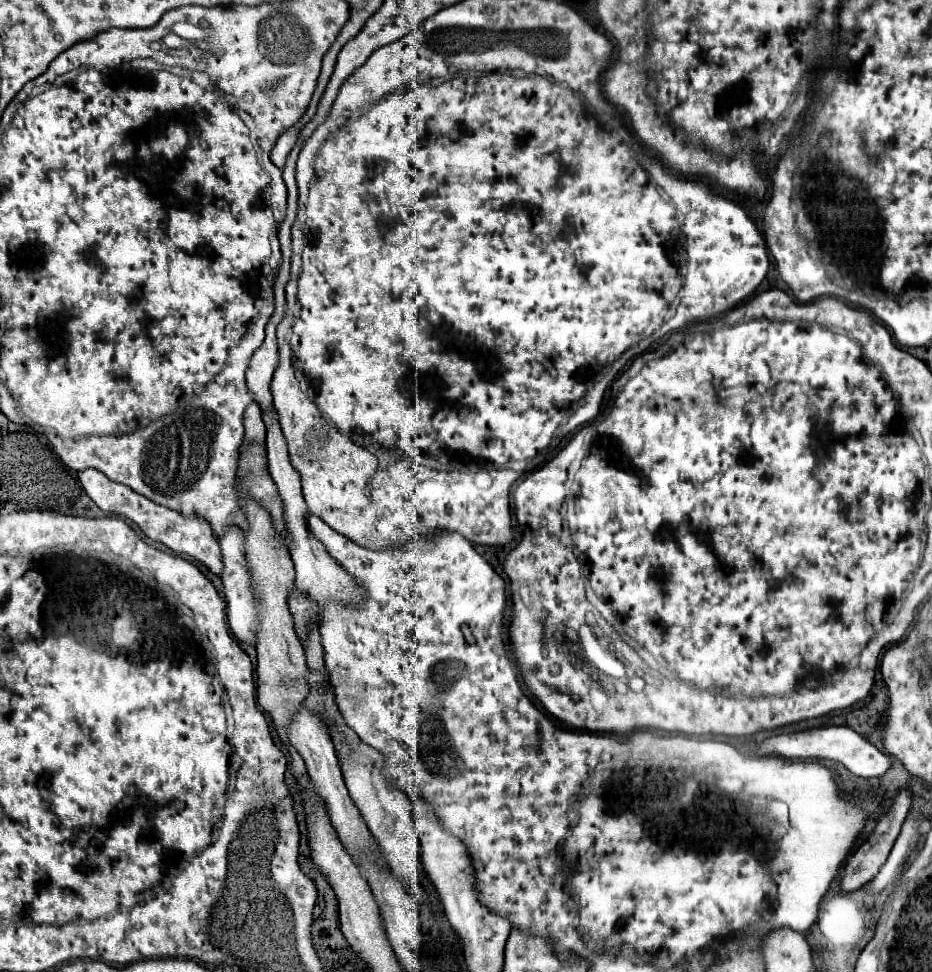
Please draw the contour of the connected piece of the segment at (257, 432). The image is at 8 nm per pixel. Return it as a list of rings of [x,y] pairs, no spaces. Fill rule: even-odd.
[[[252,402],[244,412],[244,428],[246,428],[244,444],[248,444],[248,442],[264,444],[266,442],[266,428],[260,418],[260,406],[256,402]]]

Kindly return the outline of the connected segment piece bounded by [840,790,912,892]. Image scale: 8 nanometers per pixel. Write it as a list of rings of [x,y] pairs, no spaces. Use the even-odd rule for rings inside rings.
[[[902,790],[902,792],[894,798],[894,804],[892,804],[890,812],[878,822],[878,826],[876,826],[876,830],[870,834],[870,838],[848,858],[848,862],[846,862],[846,866],[844,866],[842,874],[840,874],[840,878],[842,878],[842,892],[852,892],[852,890],[862,888],[866,882],[870,882],[870,880],[878,874],[880,866],[886,862],[886,858],[888,858],[888,854],[890,854],[890,850],[892,850],[892,846],[894,846],[898,834],[900,834],[900,828],[902,828],[902,824],[904,824],[904,820],[906,820],[906,814],[908,814],[908,810],[910,810],[910,798],[912,798],[910,792],[908,792],[908,790]]]

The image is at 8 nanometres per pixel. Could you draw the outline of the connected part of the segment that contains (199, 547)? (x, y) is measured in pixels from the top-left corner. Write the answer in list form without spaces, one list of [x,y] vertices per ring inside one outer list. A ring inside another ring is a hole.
[[[88,468],[88,470],[78,472],[78,480],[82,482],[82,488],[84,488],[84,492],[88,494],[88,498],[90,498],[102,512],[116,514],[116,516],[124,516],[124,518],[132,520],[132,522],[146,534],[146,538],[168,546],[168,548],[170,548],[172,552],[176,552],[176,554],[192,556],[194,560],[202,562],[212,574],[222,576],[220,544],[218,544],[218,540],[212,536],[212,530],[210,530],[210,526],[208,526],[204,520],[200,520],[200,518],[196,518],[196,516],[182,516],[182,514],[176,512],[176,510],[166,510],[166,506],[158,506],[158,504],[154,504],[152,500],[148,500],[148,498],[140,496],[138,492],[130,490],[128,486],[118,484],[118,482],[112,482],[110,478],[106,478],[102,472],[98,472],[98,470],[94,470],[94,468]]]

